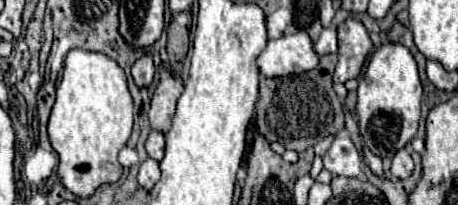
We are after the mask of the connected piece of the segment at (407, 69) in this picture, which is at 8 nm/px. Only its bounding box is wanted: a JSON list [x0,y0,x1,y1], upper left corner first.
[358,42,422,158]

